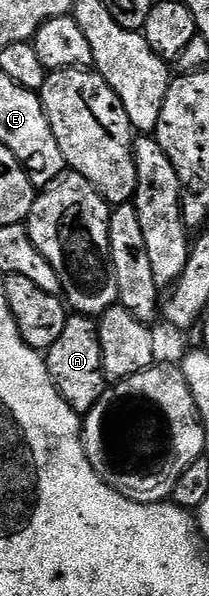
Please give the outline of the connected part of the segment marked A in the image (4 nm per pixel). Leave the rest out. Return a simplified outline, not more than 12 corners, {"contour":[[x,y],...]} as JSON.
{"contour":[[71,314],[45,352],[66,404],[92,410],[108,386],[97,322]]}

